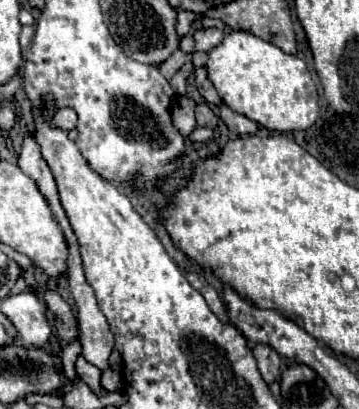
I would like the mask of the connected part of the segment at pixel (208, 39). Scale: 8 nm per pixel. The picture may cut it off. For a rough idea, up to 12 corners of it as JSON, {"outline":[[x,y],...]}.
{"outline":[[217,28],[195,30],[195,50],[209,52],[225,34]]}

